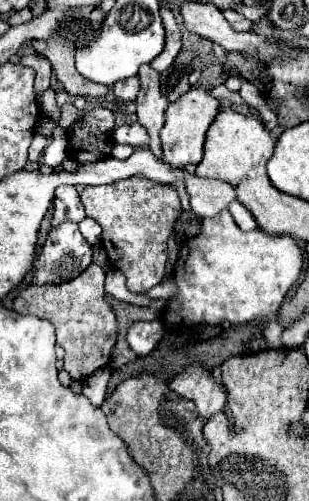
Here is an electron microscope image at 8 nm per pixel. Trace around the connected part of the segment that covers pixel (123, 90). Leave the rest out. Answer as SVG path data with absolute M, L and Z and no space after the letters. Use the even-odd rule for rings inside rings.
M127 78L123 82L115 82L113 84L113 94L119 102L133 102L139 94L139 78Z

